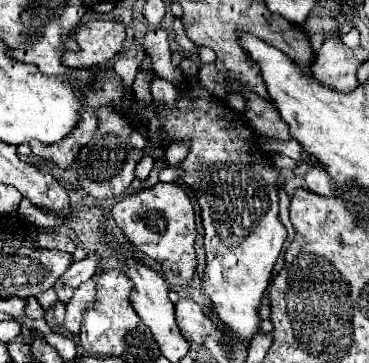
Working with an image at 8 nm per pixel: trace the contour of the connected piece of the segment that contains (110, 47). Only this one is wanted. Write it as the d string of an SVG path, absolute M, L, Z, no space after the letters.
M90 20L72 32L78 50L66 50L62 64L68 68L94 68L106 64L122 50L124 24L112 20Z

